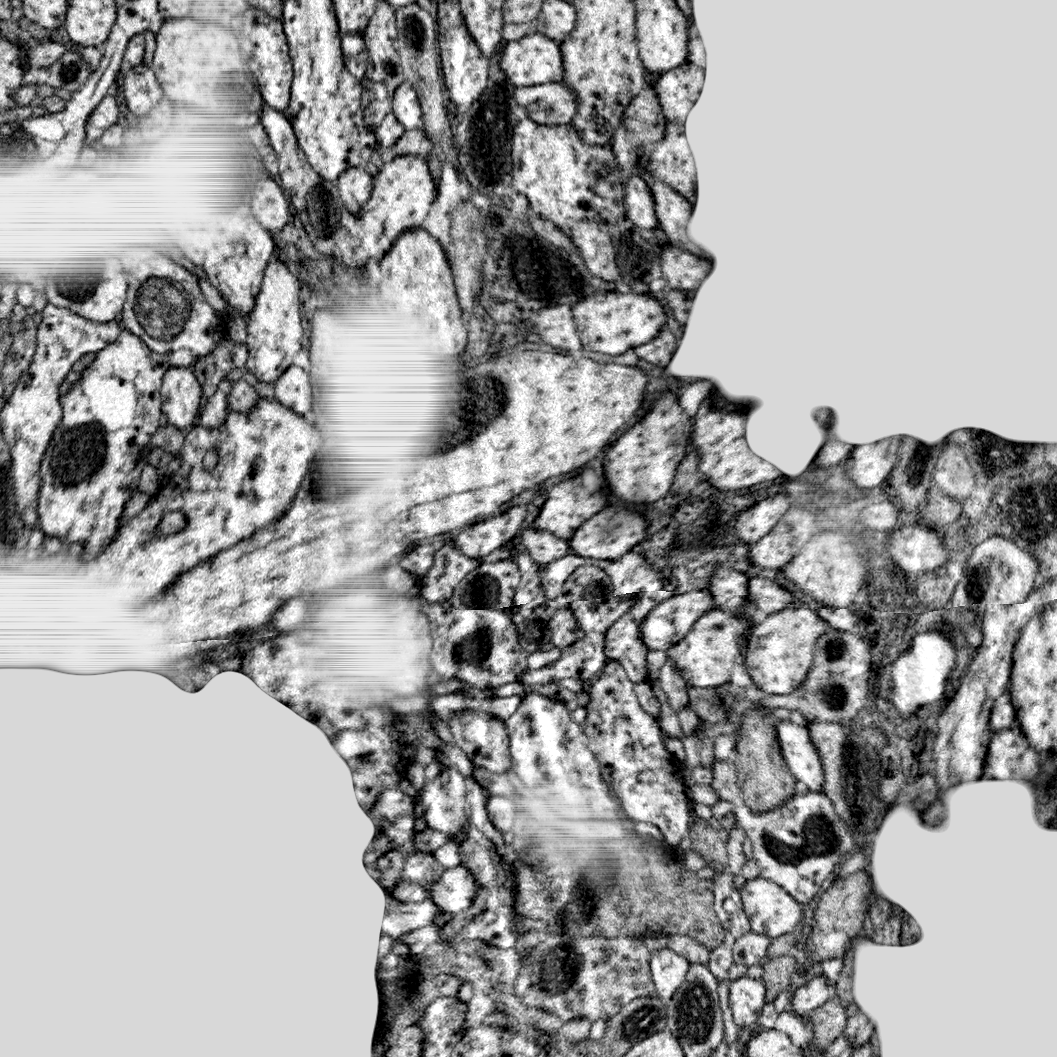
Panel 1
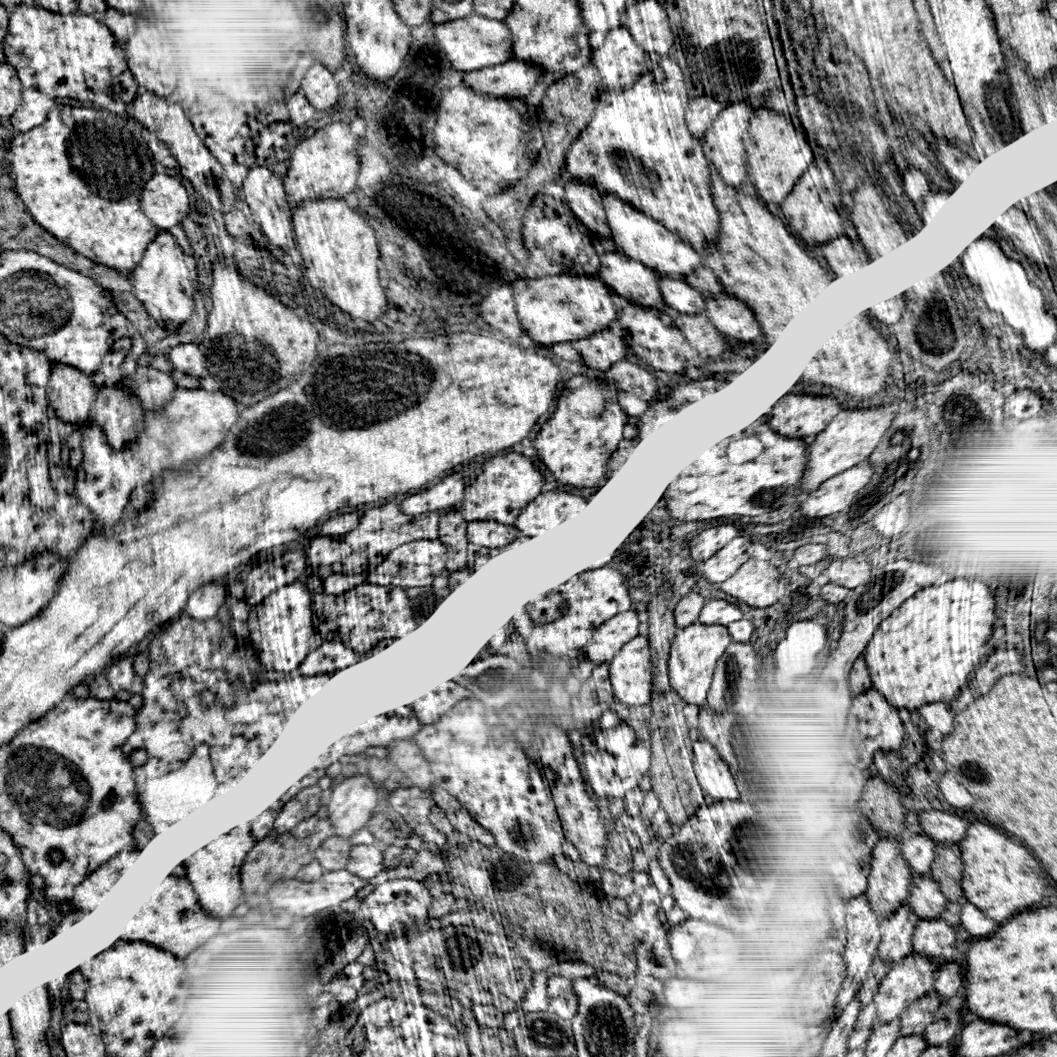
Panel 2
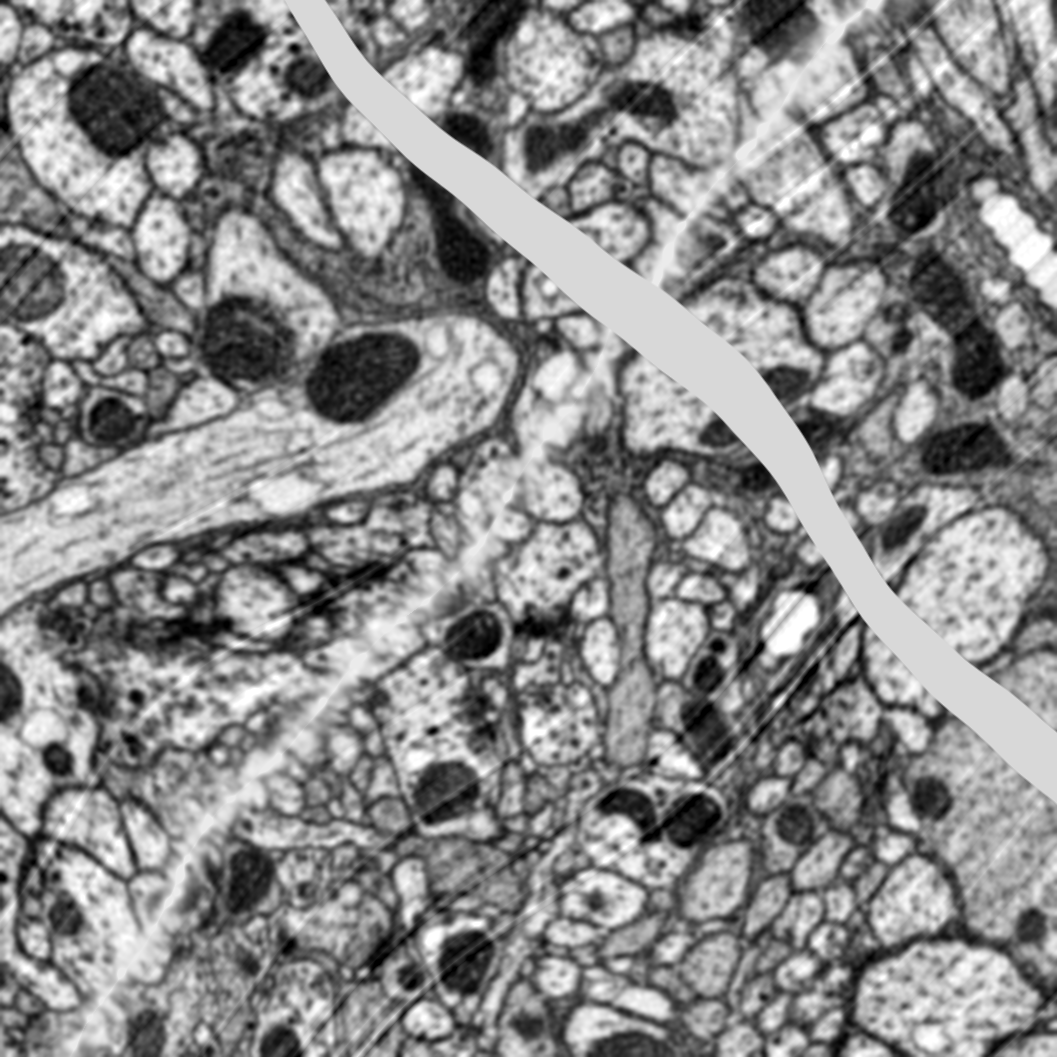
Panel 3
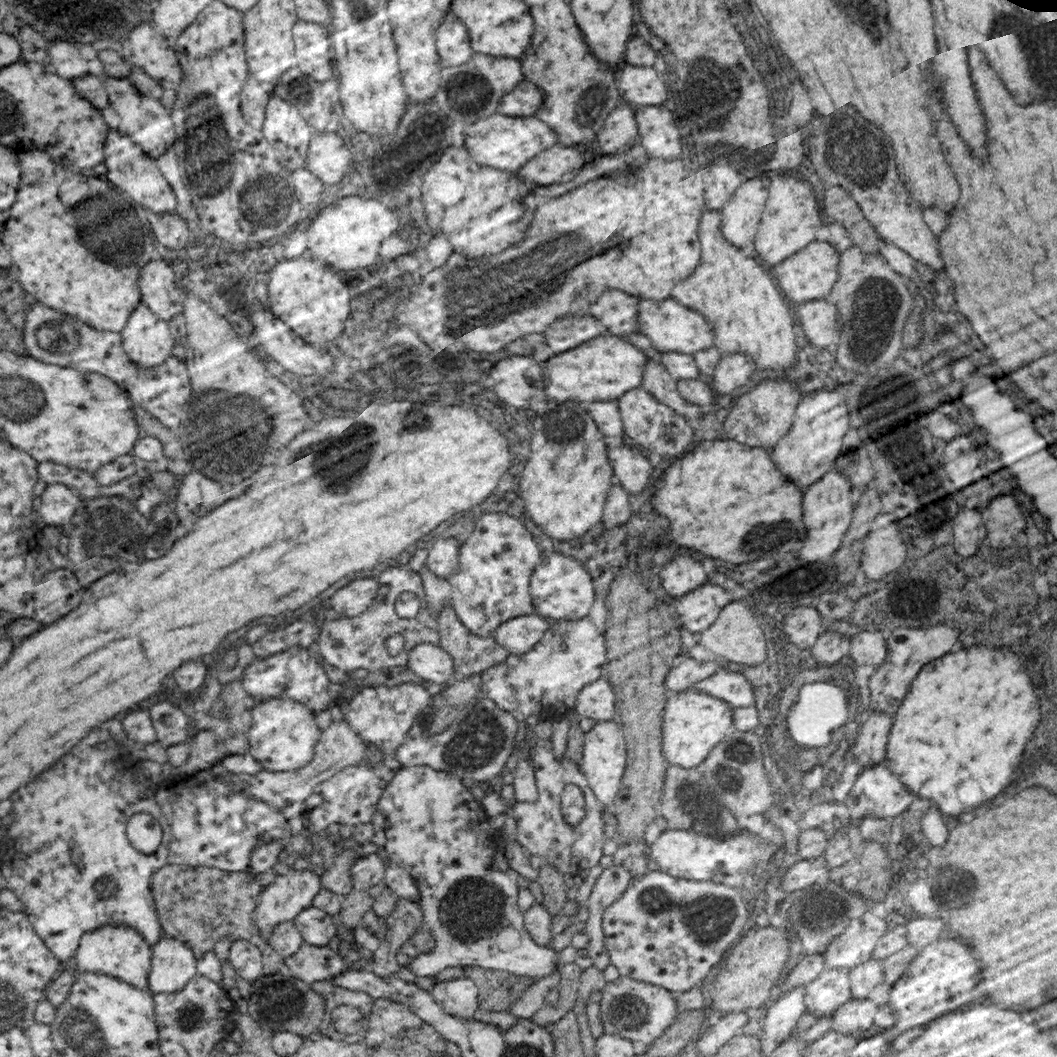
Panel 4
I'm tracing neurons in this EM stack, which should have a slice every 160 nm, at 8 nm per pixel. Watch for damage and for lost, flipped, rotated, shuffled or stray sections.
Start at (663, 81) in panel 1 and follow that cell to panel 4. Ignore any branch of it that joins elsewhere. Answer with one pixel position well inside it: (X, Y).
(619, 134)

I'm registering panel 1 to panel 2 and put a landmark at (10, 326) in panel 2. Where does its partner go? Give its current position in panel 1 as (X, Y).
(140, 330)

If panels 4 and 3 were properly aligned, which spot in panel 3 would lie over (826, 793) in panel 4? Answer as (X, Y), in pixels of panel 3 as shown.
(809, 692)

